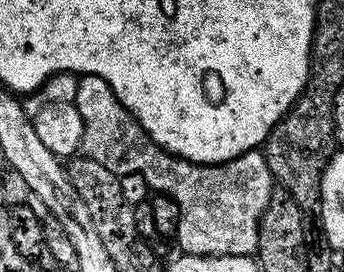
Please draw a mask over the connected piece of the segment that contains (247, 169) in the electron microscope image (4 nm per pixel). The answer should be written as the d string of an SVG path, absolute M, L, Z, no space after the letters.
M80 76L78 80L77 96L75 101L76 108L82 114L84 119L84 143L82 145L83 155L94 162L99 162L106 170L109 170L115 176L124 176L128 174L140 174L147 182L148 188L156 194L163 194L170 197L178 204L179 222L177 232L175 234L175 243L178 242L181 253L189 256L252 256L258 249L258 234L260 233L260 219L264 217L266 206L270 202L274 191L274 181L272 179L272 171L266 162L263 151L247 152L238 158L228 160L225 164L192 164L189 160L181 160L180 157L170 154L164 148L158 146L152 141L140 124L137 124L129 112L122 106L122 102L118 102L118 98L114 94L112 87L102 78L97 76Z

